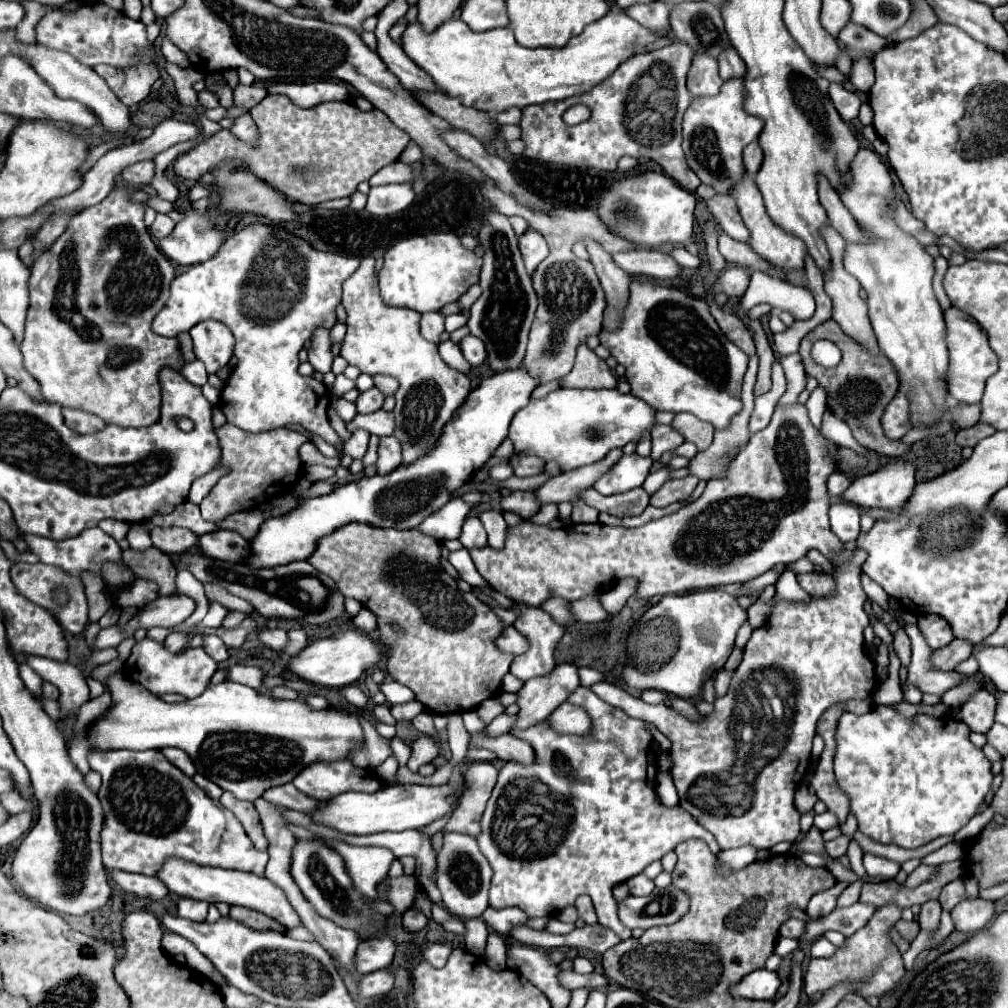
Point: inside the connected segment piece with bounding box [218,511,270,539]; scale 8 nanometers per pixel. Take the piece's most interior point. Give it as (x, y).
(247, 523)

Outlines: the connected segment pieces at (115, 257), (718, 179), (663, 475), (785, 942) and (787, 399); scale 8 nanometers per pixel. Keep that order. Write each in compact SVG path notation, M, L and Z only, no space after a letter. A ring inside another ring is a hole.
M112 189L112 193L104 201L100 201L98 205L92 205L92 207L76 213L70 219L66 231L56 239L54 247L50 247L50 251L46 251L42 257L38 257L38 263L34 263L32 275L30 275L30 307L28 307L26 333L24 333L24 341L20 345L20 351L24 355L24 365L28 367L28 373L40 383L40 391L50 403L88 411L92 415L98 415L108 425L150 427L152 423L156 423L160 419L160 407L162 407L162 389L160 389L158 373L164 367L170 367L174 371L182 371L184 357L180 353L180 345L178 345L176 337L162 337L162 335L152 331L152 319L158 315L158 311L168 301L170 283L174 279L174 267L170 265L168 257L162 255L162 251L156 247L156 243L152 241L152 237L144 225L144 209L146 207L142 203L128 201L132 191L134 189L126 189L126 191Z
M728 79L718 95L694 97L690 101L682 121L682 149L690 169L702 183L712 185L718 193L728 193L730 183L744 171L742 149L746 143L756 141L760 131L762 121L742 111L742 79Z
M667 465L656 472L650 473L642 487L649 495L654 494L668 480L670 471L671 467Z
M781 937L778 939L774 953L779 955L780 957L784 957L790 953L792 953L799 946L799 942L797 940L790 940L790 938Z
M798 353L782 357L780 363L782 363L784 373L786 373L788 389L786 389L786 393L778 399L776 407L790 407L790 405L797 403L798 395L804 391L804 385L806 385L806 373L804 373L802 359L800 359Z

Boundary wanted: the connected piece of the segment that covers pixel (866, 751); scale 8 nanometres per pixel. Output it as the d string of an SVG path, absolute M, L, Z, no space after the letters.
M874 707L872 711L864 713L864 715L854 715L854 713L844 713L838 721L836 727L836 753L834 753L834 775L836 775L836 785L840 787L840 791L844 795L848 795L850 799L850 813L858 819L858 831L864 833L866 837L880 841L880 843L894 843L906 849L914 849L920 847L940 835L952 835L956 831L960 831L978 811L980 805L984 801L984 797L990 793L992 789L992 779L994 773L990 769L990 761L986 759L986 755L982 753L982 749L974 747L968 739L970 735L970 727L964 721L956 721L952 717L940 719L940 717L932 717L932 715L912 715L912 717L904 717L902 713L898 713L894 707Z

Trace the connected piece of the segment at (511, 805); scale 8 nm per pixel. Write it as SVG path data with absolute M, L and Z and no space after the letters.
M581 685L569 695L567 701L584 707L592 715L592 733L578 737L562 735L552 731L546 721L526 731L518 731L518 737L530 741L534 747L536 761L528 767L506 763L500 769L498 783L482 815L478 845L494 871L490 907L520 907L528 913L528 917L546 917L572 905L578 895L590 895L600 925L616 931L620 939L628 939L632 935L618 917L618 903L612 895L614 885L642 873L654 859L662 859L662 855L686 839L706 841L712 853L718 853L720 847L714 835L698 825L688 811L680 805L666 807L658 799L654 791L656 753L652 749L652 735L644 729L640 719L628 717L624 711L606 705L588 687Z

